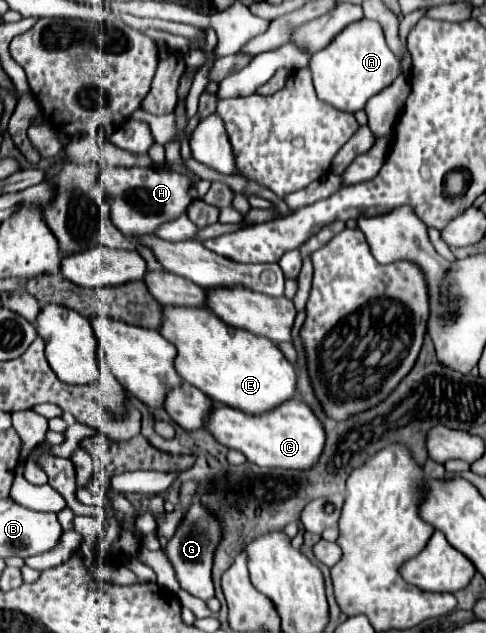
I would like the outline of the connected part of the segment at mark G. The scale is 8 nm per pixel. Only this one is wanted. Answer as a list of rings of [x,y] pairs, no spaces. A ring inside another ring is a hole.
[[[192,505],[188,509],[188,513],[184,515],[176,535],[168,541],[166,553],[176,569],[176,577],[182,585],[182,589],[186,589],[188,593],[192,593],[194,597],[208,601],[214,597],[214,589],[212,589],[212,577],[210,577],[210,569],[212,569],[212,553],[214,553],[214,545],[218,545],[218,521],[214,521],[214,517],[210,513],[202,513],[202,509],[198,509],[198,505]]]

